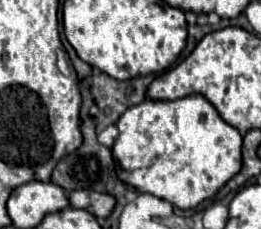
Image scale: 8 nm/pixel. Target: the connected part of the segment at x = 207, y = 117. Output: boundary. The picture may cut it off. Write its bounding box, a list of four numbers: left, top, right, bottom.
[112,94,242,210]

